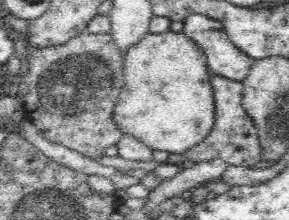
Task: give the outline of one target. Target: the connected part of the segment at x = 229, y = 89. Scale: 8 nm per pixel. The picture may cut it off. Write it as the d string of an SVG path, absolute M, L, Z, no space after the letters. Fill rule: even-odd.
M221 76L211 78L211 87L215 95L215 128L201 145L194 146L184 152L187 159L194 163L207 162L215 159L228 164L228 166L259 169L257 166L264 160L263 149L259 143L259 131L251 121L249 114L243 109L243 84L233 82Z

